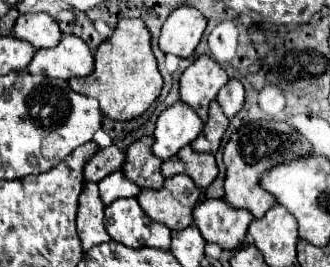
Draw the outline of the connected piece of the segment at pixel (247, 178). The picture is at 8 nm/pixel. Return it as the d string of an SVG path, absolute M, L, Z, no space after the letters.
M259 120L245 124L237 128L223 152L223 162L227 168L227 178L225 178L225 200L233 208L247 208L255 218L263 218L263 214L275 206L275 196L271 196L267 190L259 186L261 174L271 170L271 166L283 164L287 160L295 160L299 156L311 156L313 146L287 122L283 120Z

